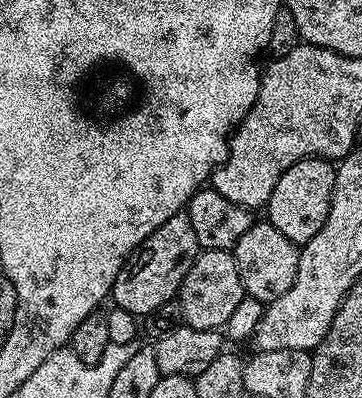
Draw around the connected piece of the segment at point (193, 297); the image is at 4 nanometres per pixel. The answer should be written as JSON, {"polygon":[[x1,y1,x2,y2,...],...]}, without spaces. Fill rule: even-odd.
{"polygon":[[201,250,180,286,178,302,183,326,211,331,227,328,238,301,244,298,244,286,242,277,238,277,235,254,232,251]]}

